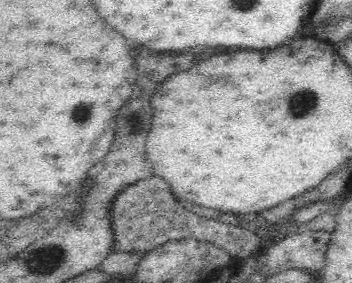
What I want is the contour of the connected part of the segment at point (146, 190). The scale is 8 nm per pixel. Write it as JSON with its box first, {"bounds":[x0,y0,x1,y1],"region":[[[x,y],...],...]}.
{"bounds":[108,175,259,263],"region":[[[156,175],[130,183],[118,191],[108,211],[110,228],[114,234],[111,252],[147,252],[170,240],[194,238],[224,249],[237,263],[257,254],[259,238],[252,230],[247,230],[244,225],[226,224],[217,218],[200,217],[180,206],[174,197],[168,183]]]}

